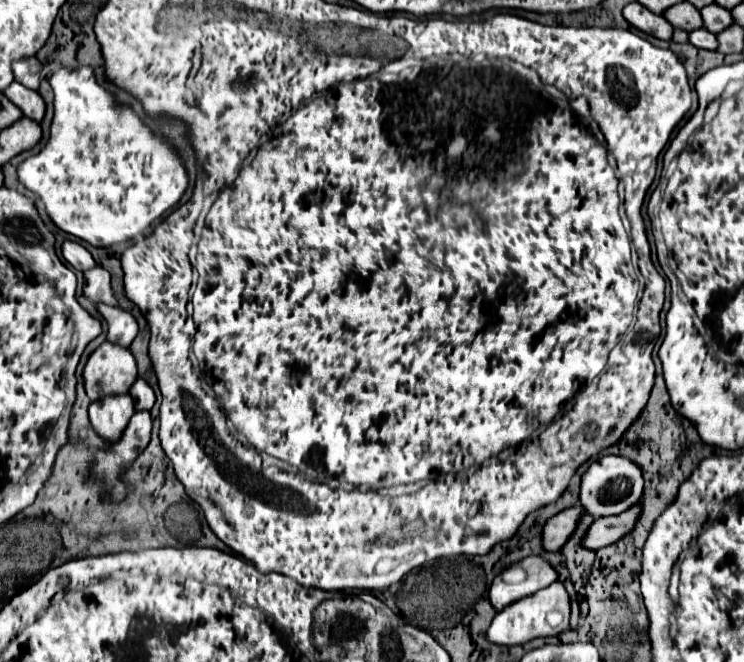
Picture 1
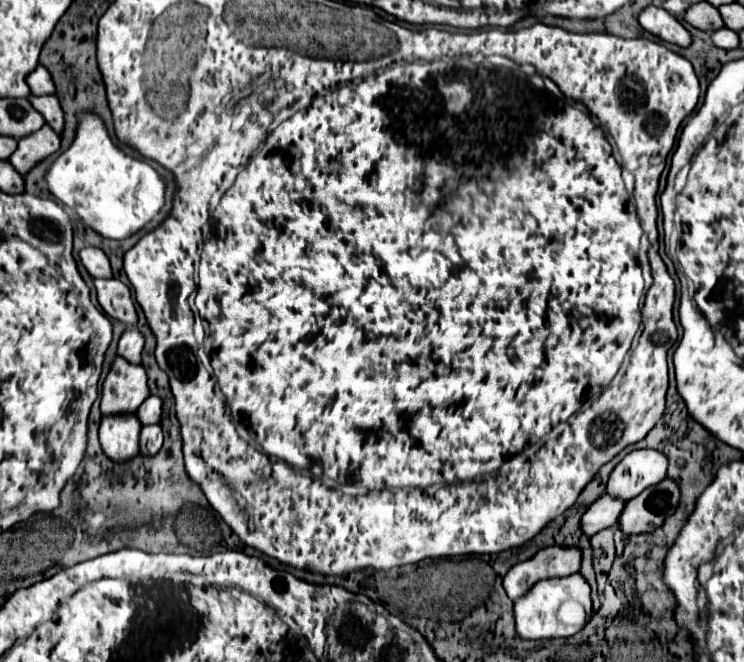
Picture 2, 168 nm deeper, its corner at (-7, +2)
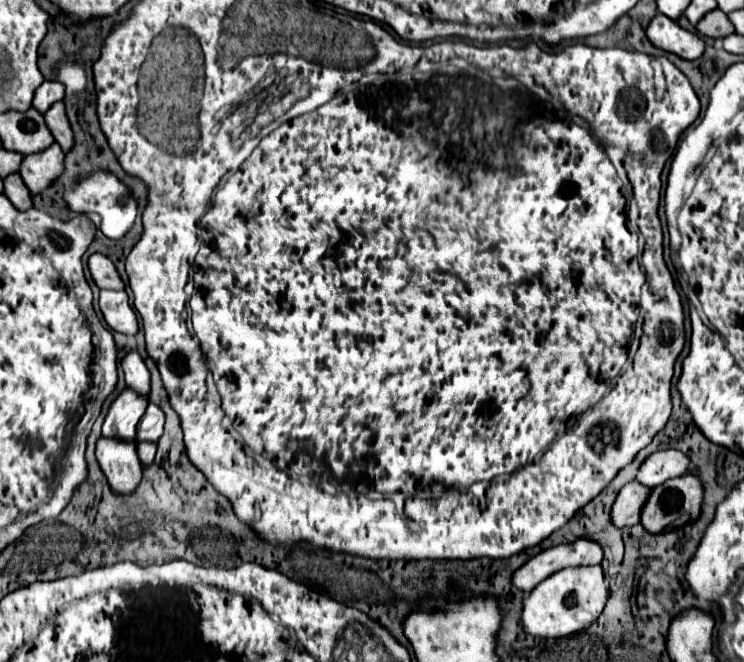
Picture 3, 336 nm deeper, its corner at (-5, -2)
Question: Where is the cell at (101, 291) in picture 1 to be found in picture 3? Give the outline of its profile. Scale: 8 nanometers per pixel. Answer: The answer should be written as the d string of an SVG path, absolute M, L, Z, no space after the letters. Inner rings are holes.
M103 289L99 295L99 307L107 325L113 331L119 331L125 335L135 335L139 331L137 317L129 305L129 297L125 291Z

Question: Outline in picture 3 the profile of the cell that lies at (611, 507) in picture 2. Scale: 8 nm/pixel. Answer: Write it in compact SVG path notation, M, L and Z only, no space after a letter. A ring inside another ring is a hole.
M635 481L627 483L619 493L617 499L611 505L609 521L613 527L629 527L639 523L639 509L643 507L643 501L647 499L649 489L643 489L641 485L635 485Z

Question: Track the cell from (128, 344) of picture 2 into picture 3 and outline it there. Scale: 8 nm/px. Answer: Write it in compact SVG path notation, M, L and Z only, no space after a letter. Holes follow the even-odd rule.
M137 351L125 353L125 357L121 359L121 367L125 373L127 385L131 389L135 389L137 393L147 395L149 393L149 371L147 371L141 355Z

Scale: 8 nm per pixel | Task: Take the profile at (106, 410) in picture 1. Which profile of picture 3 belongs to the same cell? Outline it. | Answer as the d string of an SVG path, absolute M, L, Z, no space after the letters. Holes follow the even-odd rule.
M101 437L95 449L97 461L109 481L119 493L133 493L141 481L143 463L137 457L137 445L133 441Z

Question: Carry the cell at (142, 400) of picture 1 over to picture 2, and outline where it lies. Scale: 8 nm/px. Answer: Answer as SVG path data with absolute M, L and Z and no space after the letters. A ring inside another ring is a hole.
M151 395L137 411L137 419L141 421L141 425L153 425L161 421L161 399Z

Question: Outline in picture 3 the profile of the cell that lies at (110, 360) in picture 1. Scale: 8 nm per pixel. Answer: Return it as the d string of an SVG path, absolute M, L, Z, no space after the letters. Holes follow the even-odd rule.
M125 387L115 397L115 401L107 411L107 417L103 423L103 435L135 441L135 427L143 417L147 405L149 405L149 399L145 395L133 391L131 387Z

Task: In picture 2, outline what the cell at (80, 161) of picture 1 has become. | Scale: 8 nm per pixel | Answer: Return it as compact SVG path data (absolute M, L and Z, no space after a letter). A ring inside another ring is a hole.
M79 115L73 145L59 155L45 175L47 187L63 205L71 207L83 223L107 239L127 239L149 223L163 207L165 183L159 173L135 157L125 155L105 131L99 115Z

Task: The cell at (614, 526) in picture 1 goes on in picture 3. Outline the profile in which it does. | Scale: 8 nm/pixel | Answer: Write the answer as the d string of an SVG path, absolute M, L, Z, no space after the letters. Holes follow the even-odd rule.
M687 473L681 477L669 479L663 485L657 485L651 489L641 509L641 527L649 533L665 533L665 531L677 529L679 525L685 525L687 521L693 521L699 515L701 497L703 497L703 487L699 485L699 479L695 475Z

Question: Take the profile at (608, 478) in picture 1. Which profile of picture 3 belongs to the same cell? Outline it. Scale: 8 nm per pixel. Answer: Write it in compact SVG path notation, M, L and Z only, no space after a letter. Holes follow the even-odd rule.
M665 449L665 451L657 451L651 453L641 467L637 469L637 477L635 481L641 483L643 487L655 487L671 477L679 477L685 475L689 467L689 459L677 451L677 449Z

